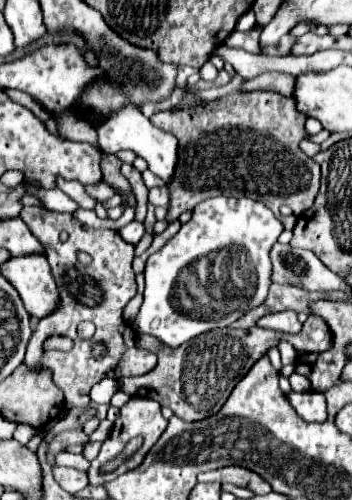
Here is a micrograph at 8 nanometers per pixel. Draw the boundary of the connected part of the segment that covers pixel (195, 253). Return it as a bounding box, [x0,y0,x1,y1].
[134,196,284,346]

